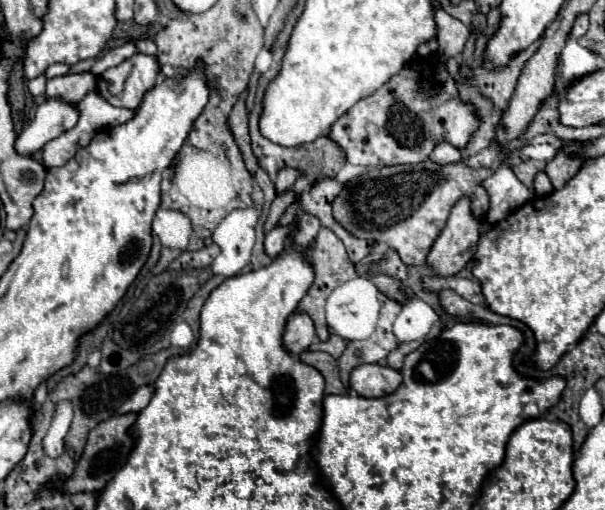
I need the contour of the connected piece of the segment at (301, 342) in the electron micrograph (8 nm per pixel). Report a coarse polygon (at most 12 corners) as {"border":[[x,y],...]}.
{"border":[[302,310],[284,330],[284,346],[292,354],[308,350],[316,328]]}

